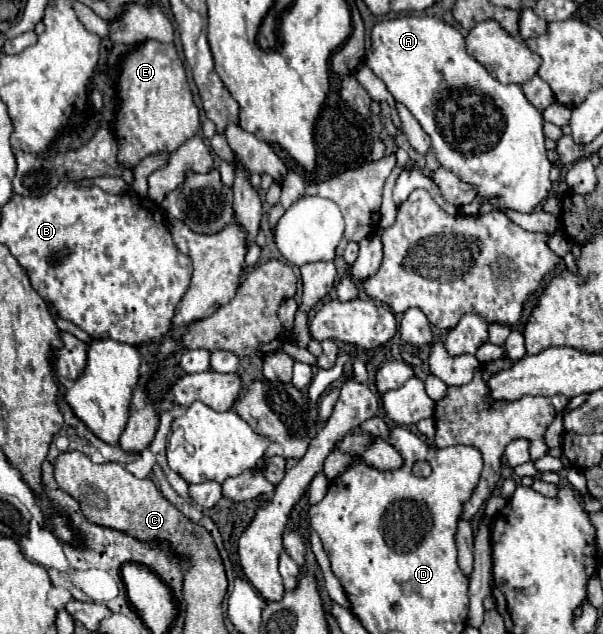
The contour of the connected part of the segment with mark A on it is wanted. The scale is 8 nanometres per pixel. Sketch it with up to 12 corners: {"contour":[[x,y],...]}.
{"contour":[[434,16],[372,30],[366,66],[442,168],[534,212],[542,114]]}

